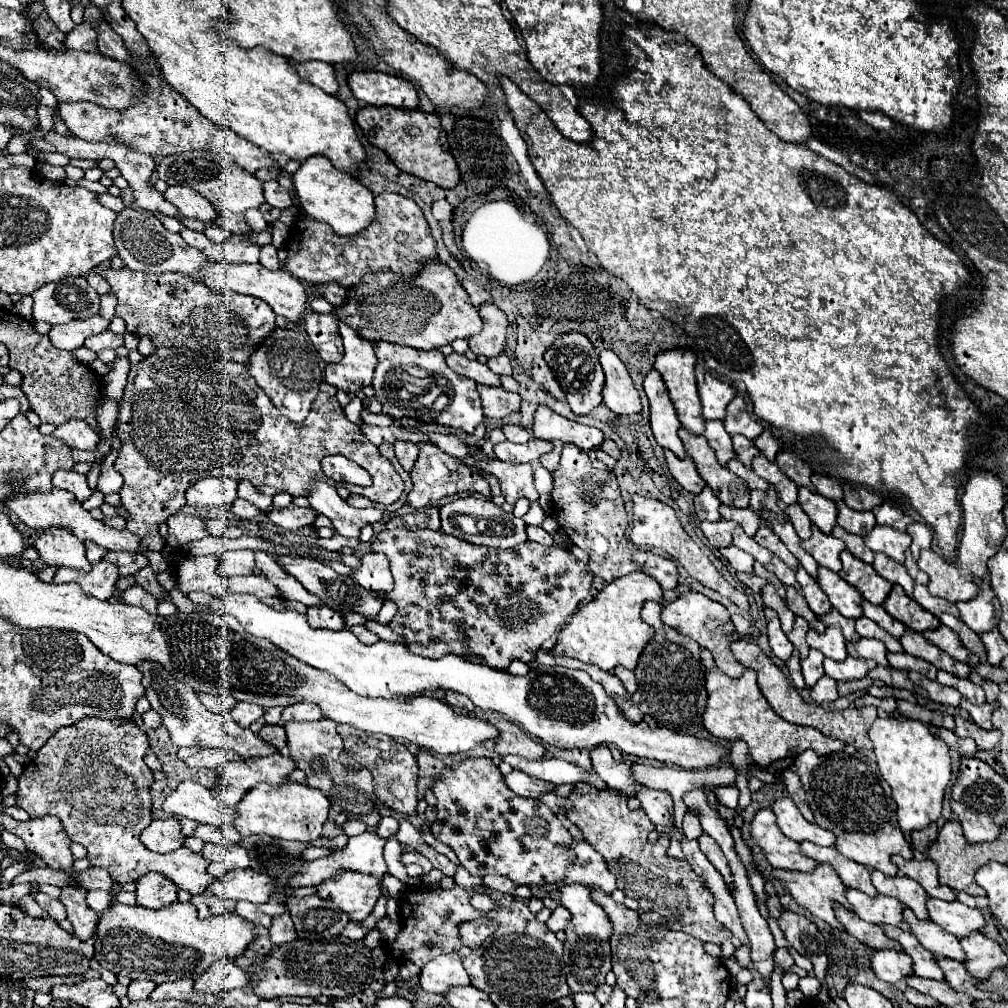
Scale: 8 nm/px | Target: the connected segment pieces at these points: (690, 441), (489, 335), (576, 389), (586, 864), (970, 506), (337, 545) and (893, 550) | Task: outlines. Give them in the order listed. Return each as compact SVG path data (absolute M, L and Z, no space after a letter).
M680 428L680 440L684 442L688 456L694 460L698 474L712 488L714 496L726 506L746 508L750 502L750 488L742 478L732 474L726 466L718 464L712 448L708 446L708 440L704 436L688 432L686 428Z
M482 304L480 306L480 318L484 322L484 328L478 336L472 336L468 340L470 350L474 354L484 354L488 358L494 358L504 350L508 320L506 320L504 312L494 304Z
M568 332L554 340L554 344L544 352L544 360L548 362L552 374L560 382L562 390L566 392L568 404L574 414L588 414L592 412L600 400L602 400L602 388L604 388L604 372L598 362L598 354L590 340L582 332Z
M588 842L576 844L576 864L568 868L568 876L564 878L564 884L574 882L584 882L592 888L602 890L604 894L612 894L614 890L618 890L616 876L612 876L604 858Z
M972 470L970 478L964 486L964 494L960 498L964 510L964 552L960 552L956 562L948 562L938 558L934 550L922 550L918 558L920 570L930 576L928 590L932 596L944 598L948 602L972 600L978 594L978 586L972 582L974 578L986 578L986 562L1000 550L1006 538L1006 524L1002 518L1004 508L1004 486L1002 480L988 470Z
M334 534L330 540L324 540L324 538L318 538L316 540L316 546L324 548L324 550L340 550L344 546L350 546L350 548L356 548L360 544L358 538L344 538L340 534Z
M874 526L866 536L864 536L866 546L872 552L882 552L890 556L896 562L904 562L904 552L910 546L912 538L906 532L888 528L888 526Z

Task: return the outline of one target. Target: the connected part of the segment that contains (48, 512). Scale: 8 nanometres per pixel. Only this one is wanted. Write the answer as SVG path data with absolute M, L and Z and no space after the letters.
M52 488L48 494L24 494L24 496L12 496L4 502L8 506L8 510L12 510L28 528L36 528L36 530L48 530L48 528L66 528L70 534L74 534L80 540L92 540L94 544L106 548L106 550L140 550L148 556L150 566L154 570L154 574L160 574L164 570L168 570L166 560L162 558L162 554L152 552L144 546L140 546L140 542L136 540L136 536L132 532L128 532L126 528L122 530L114 530L110 526L106 526L104 522L98 522L92 518L92 514L88 510L82 508L82 504L70 494L64 492L60 488Z

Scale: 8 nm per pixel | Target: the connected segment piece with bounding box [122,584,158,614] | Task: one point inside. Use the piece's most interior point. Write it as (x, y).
(136, 596)

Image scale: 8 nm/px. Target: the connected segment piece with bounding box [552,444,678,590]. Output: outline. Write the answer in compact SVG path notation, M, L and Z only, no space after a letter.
M566 444L562 450L560 468L552 472L552 476L554 476L552 492L554 516L560 528L568 534L570 542L590 556L588 566L594 572L594 576L612 582L634 570L642 570L656 578L662 590L674 590L678 586L678 570L672 560L652 554L648 550L640 550L626 538L628 516L612 470L608 470L600 460L590 460L588 454L584 454L574 444L572 446Z

